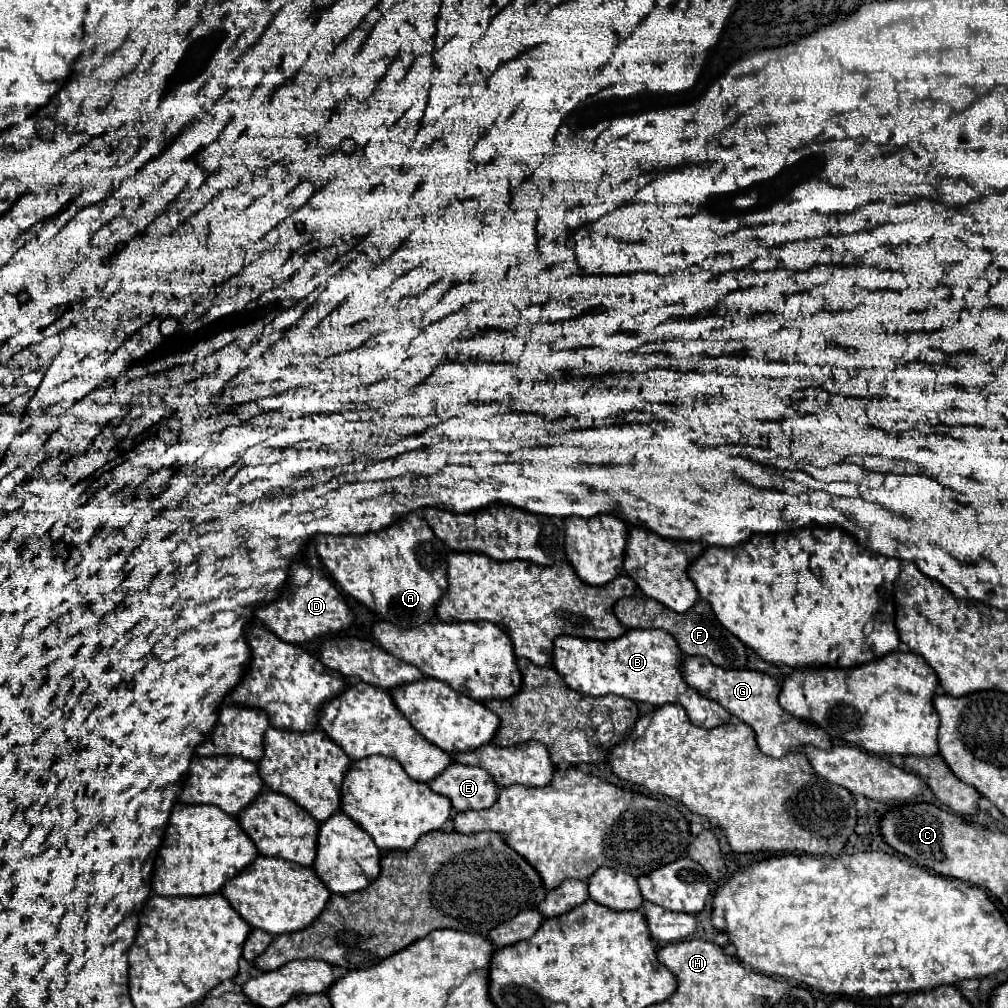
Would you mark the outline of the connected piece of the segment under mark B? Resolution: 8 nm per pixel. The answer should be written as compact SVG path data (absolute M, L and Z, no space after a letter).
M628 630L620 638L606 642L562 634L560 638L556 638L552 652L552 666L556 668L556 672L560 672L566 686L580 694L616 694L634 702L648 702L654 706L662 706L668 702L682 704L688 712L690 722L700 728L714 728L730 720L728 710L708 698L702 698L702 694L692 690L684 682L678 670L682 652L678 650L676 640L664 630Z

